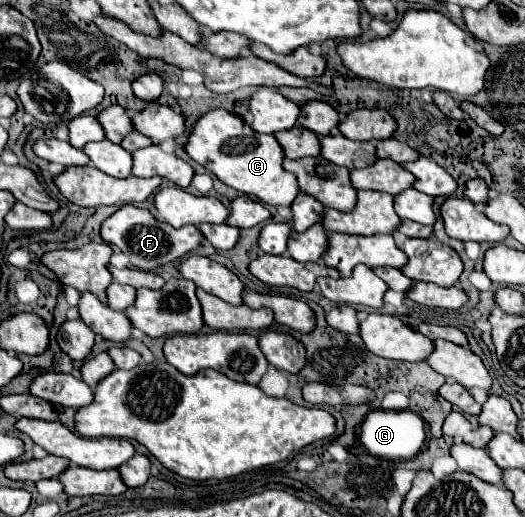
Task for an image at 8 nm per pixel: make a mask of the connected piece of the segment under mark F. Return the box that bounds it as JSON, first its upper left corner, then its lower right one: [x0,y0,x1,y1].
[101,204,201,270]

